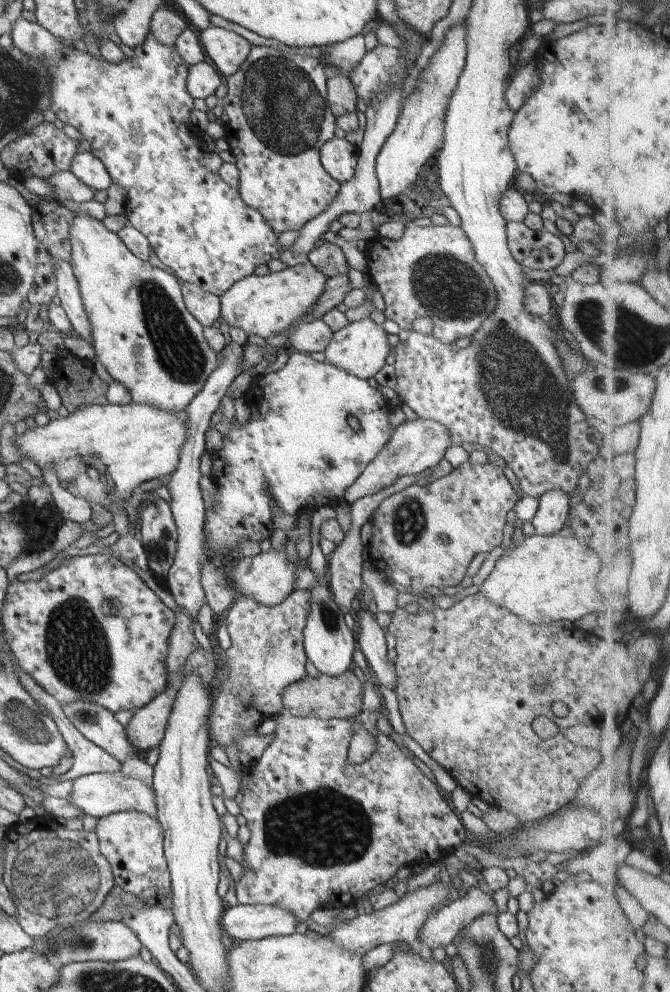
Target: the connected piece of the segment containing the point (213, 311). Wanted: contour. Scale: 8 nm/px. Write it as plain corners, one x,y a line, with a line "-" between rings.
190,283
182,284
181,293
183,294
188,312
203,327
210,326
218,318
221,318
221,302
219,296

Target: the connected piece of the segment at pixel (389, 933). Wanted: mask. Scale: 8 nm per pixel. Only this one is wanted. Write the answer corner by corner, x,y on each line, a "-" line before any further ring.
441,882
432,883
426,888
419,888
415,892
407,893
398,902
388,905
372,914
356,915
351,920
342,922
342,906
318,905
317,909
311,914
312,920
317,922
322,929
328,928
328,937
333,943
341,949
346,949
351,953
359,953
360,956
365,955
372,948
376,948
379,944
397,944
404,943
408,945
416,945
417,932
426,922
428,913
444,903
449,897
449,890
443,886

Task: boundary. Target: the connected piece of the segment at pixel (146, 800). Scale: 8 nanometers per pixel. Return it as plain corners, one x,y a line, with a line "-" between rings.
121,771
92,773
75,778
72,781
72,792
66,799
70,801
70,804
73,804
76,812
89,814
97,819
122,811
140,811
154,818
157,816
153,788

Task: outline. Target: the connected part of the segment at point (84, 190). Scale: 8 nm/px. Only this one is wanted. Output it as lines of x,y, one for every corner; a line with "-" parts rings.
56,171
46,178
52,187
50,196
58,201
74,200
88,202
94,198
94,192
89,186
80,182
72,171

